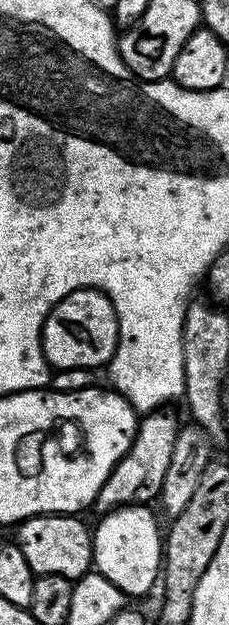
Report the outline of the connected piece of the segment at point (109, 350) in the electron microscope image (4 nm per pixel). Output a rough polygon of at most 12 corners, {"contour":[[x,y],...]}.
{"contour":[[70,293],[46,317],[42,353],[55,370],[113,362],[116,311]]}

